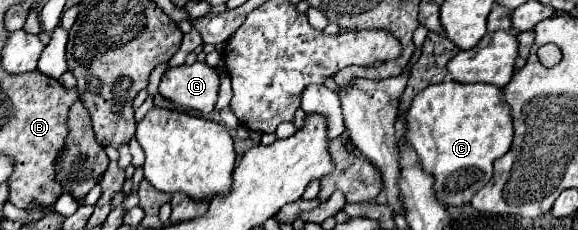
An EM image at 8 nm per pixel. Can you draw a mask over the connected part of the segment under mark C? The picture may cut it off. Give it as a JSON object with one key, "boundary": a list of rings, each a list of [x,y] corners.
{"boundary":[[[453,80],[433,84],[413,98],[405,114],[405,120],[407,120],[405,140],[409,146],[415,148],[423,170],[435,178],[433,184],[435,196],[445,206],[469,204],[471,198],[483,188],[483,184],[491,180],[493,162],[509,150],[513,140],[509,108],[501,100],[501,90],[491,84],[455,84]]]}

